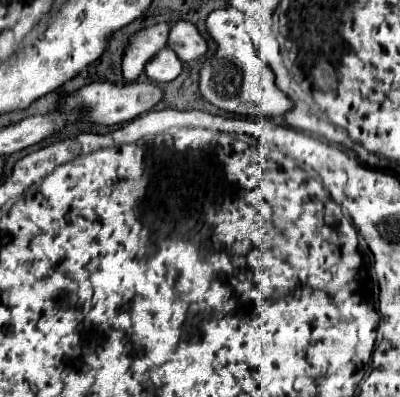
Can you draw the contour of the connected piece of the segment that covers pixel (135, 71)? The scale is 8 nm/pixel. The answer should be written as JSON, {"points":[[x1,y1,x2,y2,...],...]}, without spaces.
{"points":[[154,24,150,28,142,28,134,32,124,48,122,56,122,74,128,82,136,80,144,70,144,64,166,46,170,24]]}

